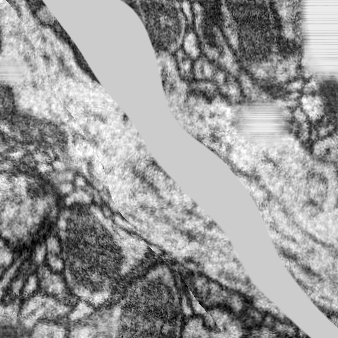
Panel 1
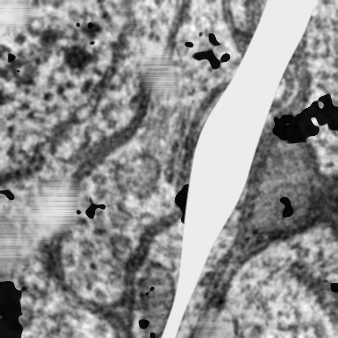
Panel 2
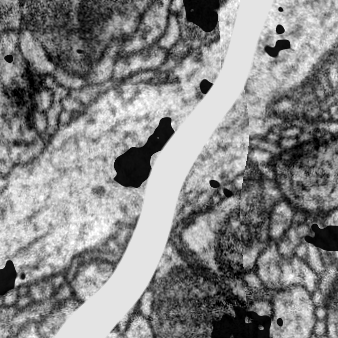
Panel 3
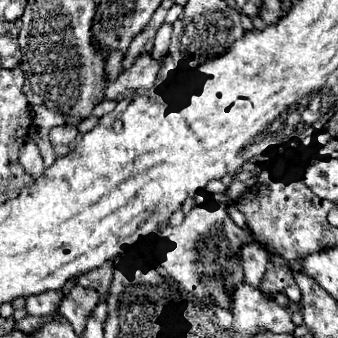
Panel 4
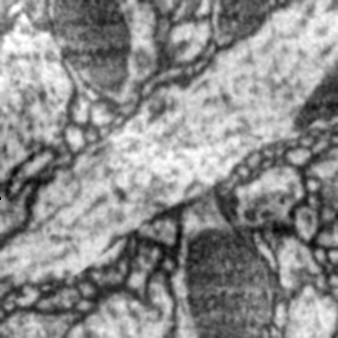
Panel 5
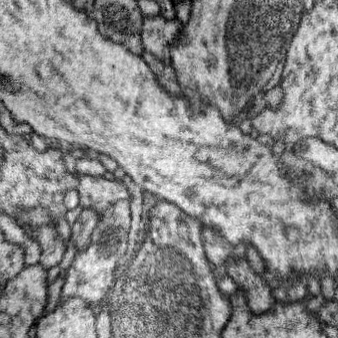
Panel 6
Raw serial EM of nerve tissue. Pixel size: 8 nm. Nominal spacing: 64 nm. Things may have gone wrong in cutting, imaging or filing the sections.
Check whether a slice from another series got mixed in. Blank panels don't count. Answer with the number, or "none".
2

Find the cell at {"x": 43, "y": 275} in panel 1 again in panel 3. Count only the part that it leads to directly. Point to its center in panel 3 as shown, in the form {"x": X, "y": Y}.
{"x": 288, "y": 245}

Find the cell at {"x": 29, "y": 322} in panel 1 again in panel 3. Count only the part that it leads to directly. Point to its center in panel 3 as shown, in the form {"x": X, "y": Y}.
{"x": 274, "y": 271}

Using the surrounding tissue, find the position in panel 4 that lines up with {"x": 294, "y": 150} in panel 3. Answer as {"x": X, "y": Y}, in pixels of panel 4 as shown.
{"x": 252, "y": 193}

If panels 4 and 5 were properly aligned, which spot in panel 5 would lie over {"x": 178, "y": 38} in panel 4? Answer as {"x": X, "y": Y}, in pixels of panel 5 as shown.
{"x": 216, "y": 18}

